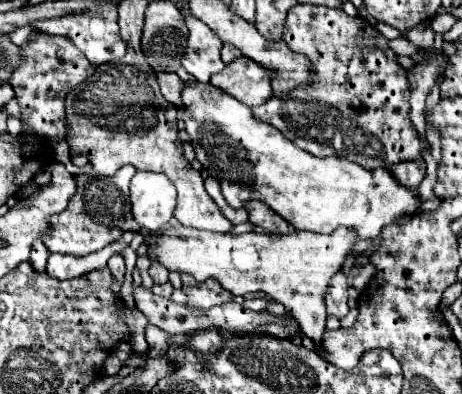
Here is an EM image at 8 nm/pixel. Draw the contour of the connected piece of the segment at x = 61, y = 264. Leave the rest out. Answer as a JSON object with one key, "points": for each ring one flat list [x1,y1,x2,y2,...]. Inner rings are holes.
{"points":[[133,232,124,233,118,240,104,249,88,255,88,257,76,257,76,255,64,255,64,253,50,253,46,273,54,279,74,279,84,275,86,271,92,269,102,269,106,267,106,261,119,252,123,252,134,237]]}

